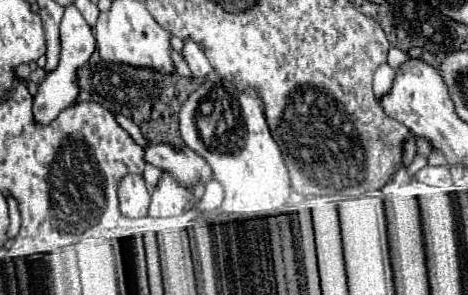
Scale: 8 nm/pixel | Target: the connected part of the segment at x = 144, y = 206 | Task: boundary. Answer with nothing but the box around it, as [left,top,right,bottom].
[118,175,150,217]

